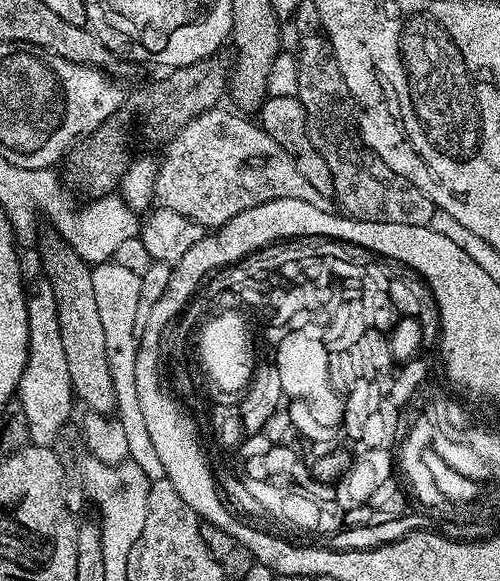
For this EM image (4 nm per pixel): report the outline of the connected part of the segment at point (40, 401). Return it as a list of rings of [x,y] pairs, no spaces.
[[[33,316],[33,356],[27,354],[27,366],[21,375],[16,395],[27,414],[29,438],[34,444],[52,445],[55,434],[70,423],[75,405],[73,383],[67,374],[67,354],[61,356],[63,346],[57,348],[59,328],[53,328],[53,316]]]

